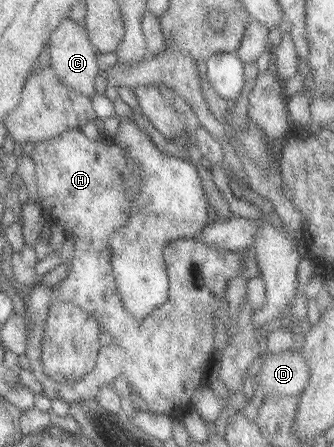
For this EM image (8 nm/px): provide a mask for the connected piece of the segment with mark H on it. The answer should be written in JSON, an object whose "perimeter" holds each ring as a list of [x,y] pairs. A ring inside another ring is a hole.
{"perimeter":[[[68,129],[54,138],[33,143],[28,150],[28,155],[34,163],[33,180],[38,195],[37,204],[42,209],[45,219],[59,224],[64,238],[72,241],[72,258],[70,257],[69,265],[61,280],[55,285],[46,282],[36,284],[28,295],[22,295],[25,320],[29,328],[24,356],[28,360],[28,370],[41,386],[40,392],[50,399],[61,402],[82,402],[94,399],[100,389],[111,386],[118,377],[124,377],[126,385],[138,394],[138,404],[144,410],[168,415],[174,408],[186,406],[192,392],[203,386],[204,370],[214,348],[214,326],[218,322],[216,310],[224,299],[227,282],[245,270],[242,252],[208,248],[203,242],[198,242],[194,238],[169,240],[160,250],[161,264],[167,272],[167,299],[164,305],[156,307],[144,319],[131,320],[130,316],[126,315],[118,294],[114,292],[114,279],[110,280],[107,238],[129,215],[129,204],[137,193],[139,183],[137,168],[127,166],[123,150],[113,140],[104,137],[89,140],[79,129]],[[53,300],[75,305],[92,316],[97,325],[100,325],[100,329],[106,330],[106,333],[112,337],[110,346],[99,347],[94,367],[86,372],[86,375],[76,378],[74,382],[56,382],[48,378],[42,370],[40,340],[46,312]]]}

